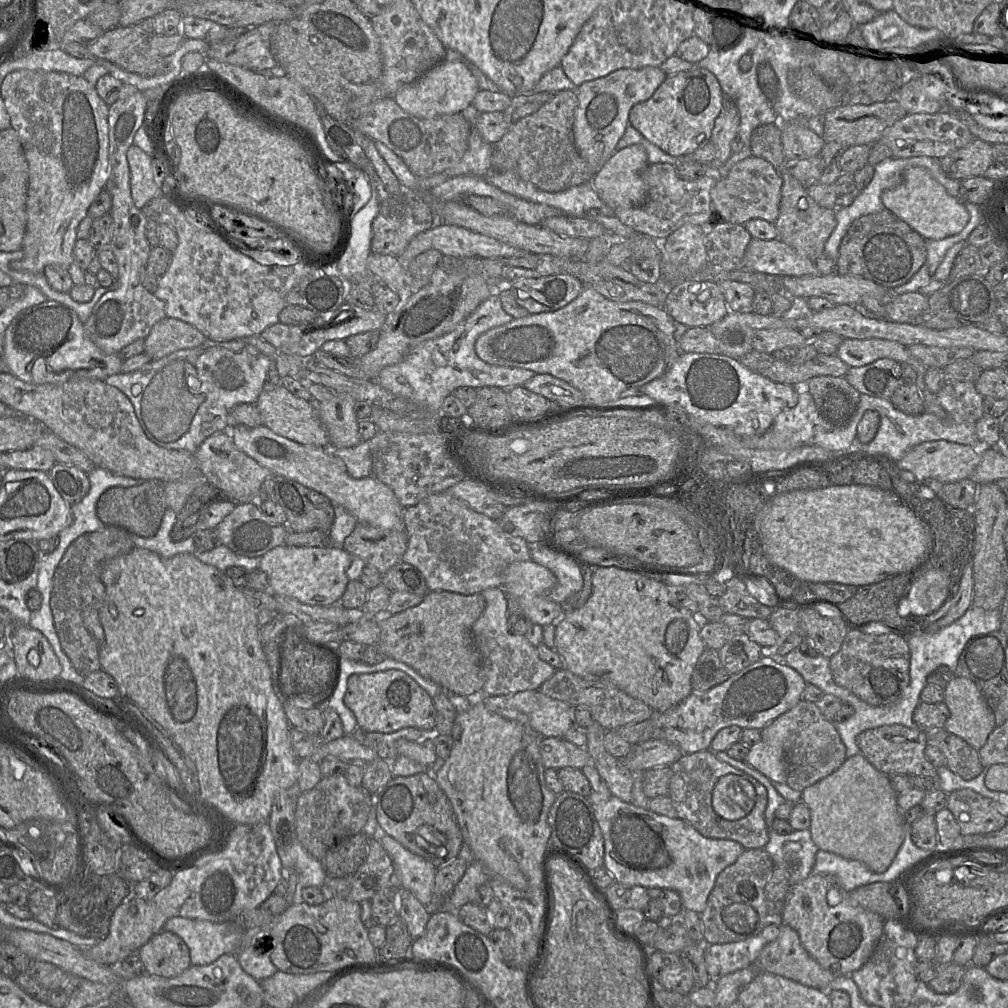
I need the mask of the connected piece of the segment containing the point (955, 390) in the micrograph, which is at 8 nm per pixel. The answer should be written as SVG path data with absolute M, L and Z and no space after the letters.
M946 382L935 394L938 404L957 423L978 421L984 416L983 397L971 382Z

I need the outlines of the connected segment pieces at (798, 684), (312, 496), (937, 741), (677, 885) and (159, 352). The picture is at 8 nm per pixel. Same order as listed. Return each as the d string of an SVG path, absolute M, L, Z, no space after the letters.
M766 653L755 663L730 675L726 681L708 691L691 693L683 701L663 713L655 713L654 711L654 721L661 730L660 738L678 746L684 754L710 750L713 738L723 728L739 726L742 729L763 729L777 717L797 705L802 699L806 685L807 683L797 671L786 665L782 660Z
M270 475L262 483L257 502L271 500L279 504L287 517L287 528L293 532L320 530L328 533L334 522L335 512L331 501L321 493L279 475Z
M944 728L927 732L929 742L936 745L945 756L945 765L965 780L977 777L983 770L979 751L961 737Z
M614 795L598 802L593 802L589 796L589 800L604 838L604 866L615 881L647 889L675 890L683 908L696 913L705 909L719 873L745 851L734 840L704 837L682 819L657 814Z
M174 318L158 321L144 340L144 352L152 361L173 352L203 345L208 339L195 327Z

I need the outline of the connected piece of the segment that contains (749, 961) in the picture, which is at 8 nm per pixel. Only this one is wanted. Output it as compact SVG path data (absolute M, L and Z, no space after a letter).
M768 925L751 938L723 944L705 944L705 963L711 982L755 964L763 947L775 940L780 926Z

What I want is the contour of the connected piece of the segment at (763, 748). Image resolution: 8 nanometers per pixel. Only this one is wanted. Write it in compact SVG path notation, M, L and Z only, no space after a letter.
M760 740L749 748L744 761L771 782L786 782L787 768L780 748L775 748Z

